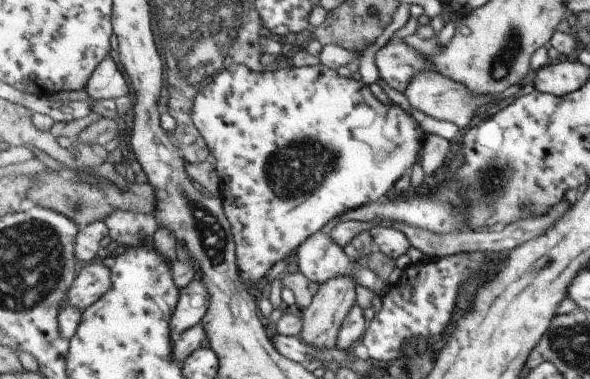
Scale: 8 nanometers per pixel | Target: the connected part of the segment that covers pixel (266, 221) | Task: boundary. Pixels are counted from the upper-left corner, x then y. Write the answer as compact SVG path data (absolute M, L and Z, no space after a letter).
M320 63L315 66L302 66L295 67L289 66L288 68L283 68L276 70L274 72L255 72L252 71L246 65L232 65L232 67L228 67L225 69L210 83L210 85L206 85L195 98L193 109L191 112L191 117L195 127L198 129L198 132L203 136L203 139L206 141L207 147L210 149L212 155L216 159L215 167L217 169L217 173L220 179L221 186L221 195L220 199L223 201L224 210L227 213L228 220L231 224L231 231L233 234L233 239L235 240L235 245L237 246L237 263L240 271L241 277L244 279L246 285L249 286L250 289L256 289L255 283L258 283L260 279L266 277L266 275L271 271L272 267L278 263L278 261L283 261L284 257L288 255L288 253L292 253L292 251L297 252L299 246L307 241L314 233L317 233L332 219L338 219L338 217L346 214L348 211L360 208L365 204L370 204L371 202L378 202L385 198L386 193L392 189L396 185L396 181L400 179L403 175L408 174L410 171L410 167L414 165L414 161L420 161L421 163L421 152L423 151L423 147L425 146L425 139L430 134L425 134L420 129L420 125L416 123L416 119L410 115L410 113L406 113L402 107L398 107L398 105L394 105L390 103L388 105L384 105L384 103L380 103L376 97L374 97L374 93L372 91L372 87L368 86L367 83L364 83L361 79L357 80L352 79L351 77L341 76L337 70L330 69L330 67L326 67L326 65Z

